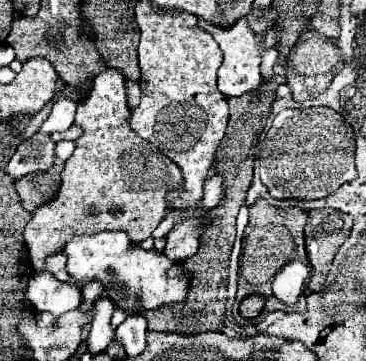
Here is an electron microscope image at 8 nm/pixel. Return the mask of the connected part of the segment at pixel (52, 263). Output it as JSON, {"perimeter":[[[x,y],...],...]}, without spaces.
{"perimeter":[[[55,254],[53,258],[49,258],[47,260],[47,264],[45,264],[45,270],[47,272],[51,272],[57,280],[61,280],[61,282],[71,282],[71,276],[67,274],[67,270],[65,270],[65,264],[67,264],[67,254]]]}

